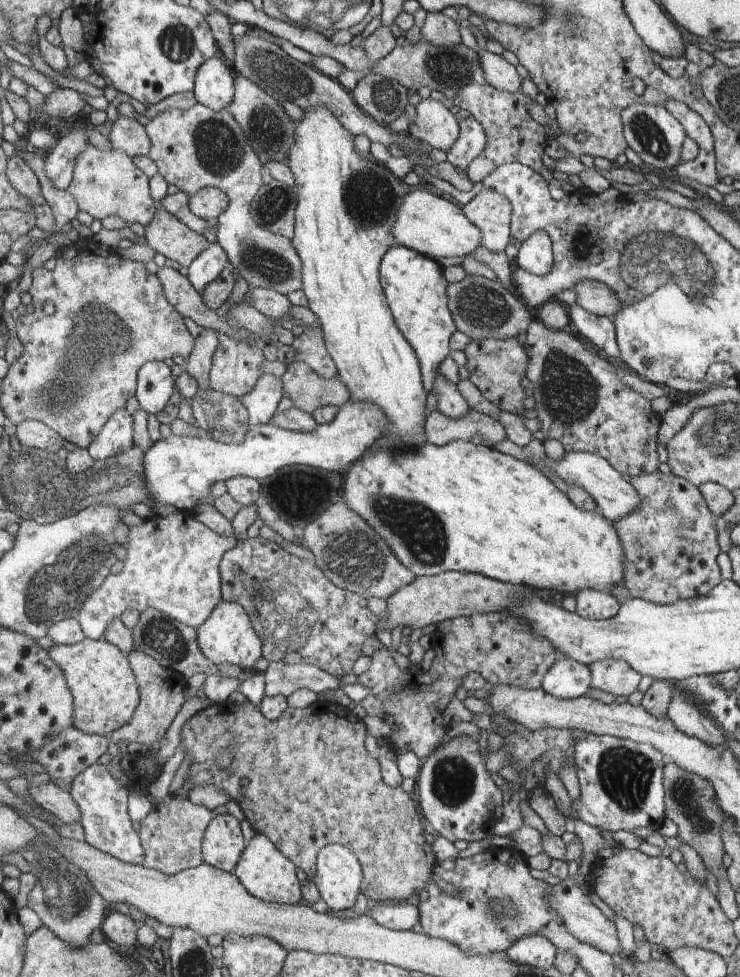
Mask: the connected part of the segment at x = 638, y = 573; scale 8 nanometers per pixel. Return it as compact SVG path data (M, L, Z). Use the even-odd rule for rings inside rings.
M661 471L633 476L628 479L628 482L633 484L636 492L641 498L641 502L635 511L632 511L630 515L626 516L626 519L617 520L613 525L619 534L619 539L621 540L626 558L626 560L624 560L624 574L626 574L626 576L622 584L628 588L630 594L634 598L652 601L659 605L671 605L678 599L691 599L697 596L707 595L708 592L718 587L720 584L720 568L718 568L718 564L716 564L716 556L721 553L721 548L718 548L719 542L716 542L717 528L714 528L714 520L712 520L713 512L708 508L707 501L704 500L700 488L692 484L692 481L673 475L672 473L662 473Z

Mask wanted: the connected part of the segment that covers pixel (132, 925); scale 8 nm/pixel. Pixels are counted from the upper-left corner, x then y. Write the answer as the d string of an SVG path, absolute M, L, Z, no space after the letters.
M110 911L101 930L106 940L110 941L114 947L131 951L137 944L138 926L139 924L125 913Z

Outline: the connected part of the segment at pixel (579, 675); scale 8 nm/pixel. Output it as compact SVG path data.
M561 658L548 669L542 688L561 699L582 697L591 688L592 671L589 665L574 659Z

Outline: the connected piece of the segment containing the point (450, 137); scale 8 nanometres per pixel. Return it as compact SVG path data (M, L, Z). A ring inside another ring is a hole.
M435 96L421 99L415 108L413 136L428 142L432 148L448 152L458 139L458 122L452 112Z

